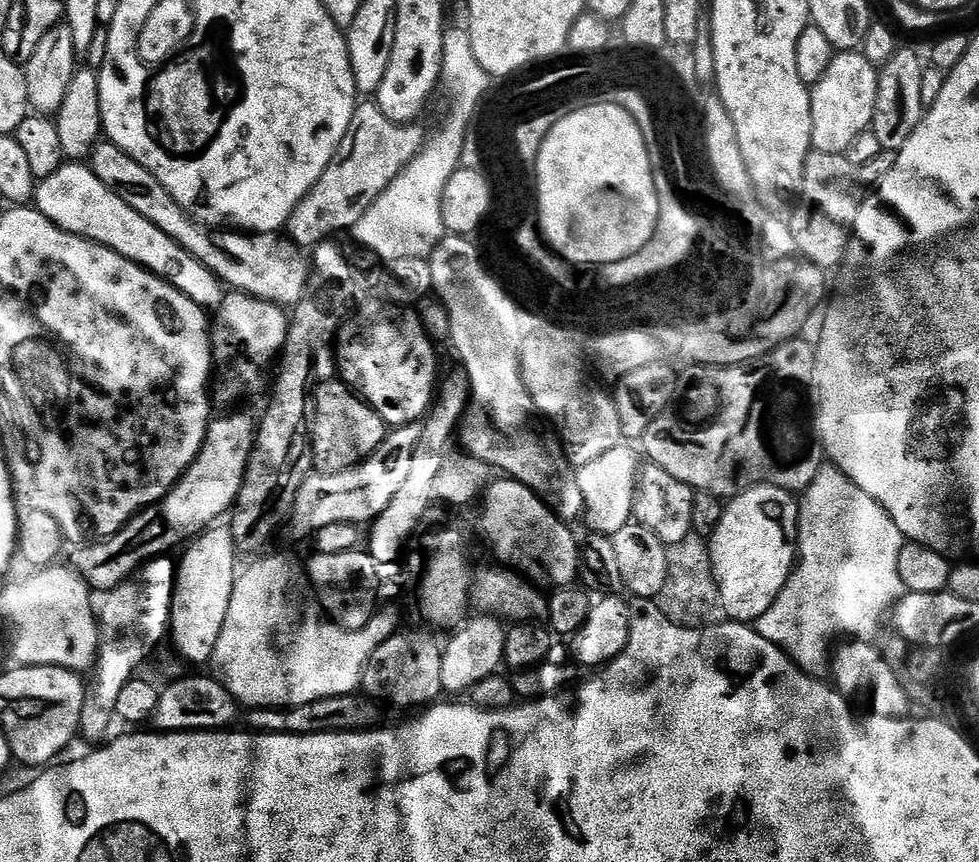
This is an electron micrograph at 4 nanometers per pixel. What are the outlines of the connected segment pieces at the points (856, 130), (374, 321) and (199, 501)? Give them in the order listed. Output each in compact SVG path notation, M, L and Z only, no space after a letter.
M840 50L835 53L830 67L822 78L811 85L812 146L822 154L847 153L850 142L858 134L869 131L874 118L874 102L878 102L880 73L860 50Z
M388 306L385 312L372 312L369 316L360 316L349 319L341 328L339 337L336 342L336 366L338 369L339 379L343 380L360 399L365 400L372 409L384 419L385 425L399 426L402 424L415 424L425 419L426 413L433 405L434 393L438 388L438 376L436 378L436 348L432 345L430 337L424 333L424 324L415 316L414 311L405 310L400 306Z
M236 412L233 416L217 415L208 428L202 450L180 481L157 504L151 504L132 517L121 532L108 540L81 547L74 561L76 571L93 589L111 590L129 579L141 564L171 553L171 548L180 543L183 545L213 527L219 516L227 517L242 490L250 454L256 444L257 427L257 417L248 412Z

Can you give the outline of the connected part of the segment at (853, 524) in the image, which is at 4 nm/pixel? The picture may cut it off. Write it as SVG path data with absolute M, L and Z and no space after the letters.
M822 466L818 470L814 482L810 482L810 486L804 489L802 499L799 501L799 506L798 563L796 567L792 569L792 575L788 578L788 585L781 590L780 597L776 599L774 606L770 606L770 610L766 610L766 614L762 614L762 618L755 621L754 627L758 634L762 634L762 638L774 642L774 646L781 648L802 671L808 673L809 676L820 678L829 671L830 647L828 648L828 643L830 643L835 636L863 637L865 635L864 631L866 631L867 628L874 627L876 619L878 619L884 611L885 615L885 613L895 605L896 601L905 595L906 589L901 576L898 574L898 554L902 554L906 541L903 534L898 530L898 526L894 526L894 518L890 518L890 514L886 509L874 498L870 498L870 494L866 494L866 490L858 490L858 486L854 486L854 482L850 482L850 478L846 474L842 474L842 470L838 470L835 466Z

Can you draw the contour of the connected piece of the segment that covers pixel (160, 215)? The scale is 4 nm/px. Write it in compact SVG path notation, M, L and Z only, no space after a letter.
M104 138L92 145L90 151L90 167L92 172L126 202L142 214L142 218L154 222L162 234L174 238L182 250L186 250L206 270L210 270L229 289L242 292L245 296L253 296L267 304L278 304L281 306L295 306L304 299L310 279L310 260L305 249L301 248L291 238L284 234L274 232L258 232L249 234L239 230L213 230L198 221L193 220L178 202L130 154L126 154L117 144Z

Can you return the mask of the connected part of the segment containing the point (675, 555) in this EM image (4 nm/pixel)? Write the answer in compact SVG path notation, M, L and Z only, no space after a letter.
M695 534L687 536L682 542L667 547L666 583L656 597L656 603L673 623L685 627L705 627L721 623L725 619L719 602L720 591L713 576L711 549L703 537Z

